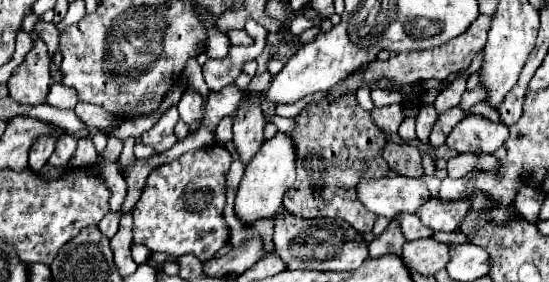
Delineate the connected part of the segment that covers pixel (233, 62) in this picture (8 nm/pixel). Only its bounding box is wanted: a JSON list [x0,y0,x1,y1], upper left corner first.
[202,19,266,91]

